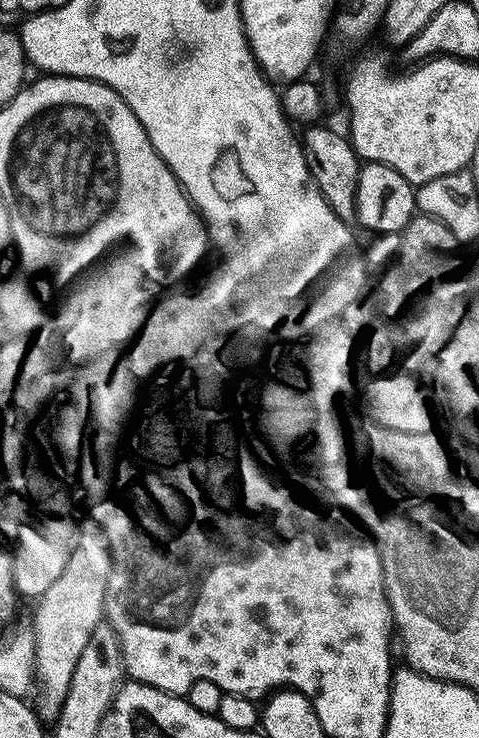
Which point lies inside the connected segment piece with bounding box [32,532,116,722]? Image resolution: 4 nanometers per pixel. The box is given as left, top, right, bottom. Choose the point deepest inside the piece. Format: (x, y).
(69, 612)

